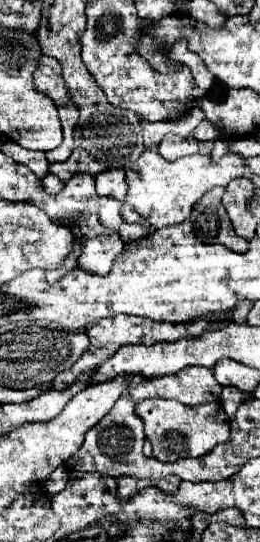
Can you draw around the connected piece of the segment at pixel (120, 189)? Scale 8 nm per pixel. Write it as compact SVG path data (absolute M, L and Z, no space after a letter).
M110 169L96 175L96 191L102 197L114 197L118 201L124 201L128 193L126 175L124 169Z

